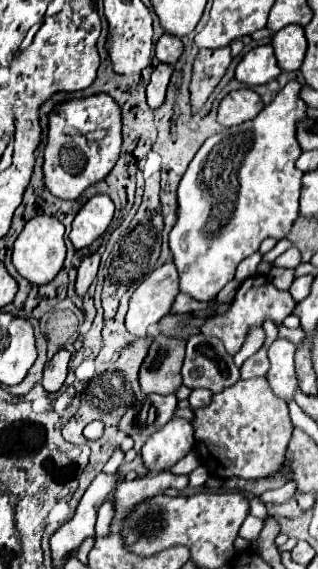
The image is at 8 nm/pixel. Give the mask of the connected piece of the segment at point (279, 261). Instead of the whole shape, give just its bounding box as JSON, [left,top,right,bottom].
[274,248,300,268]

